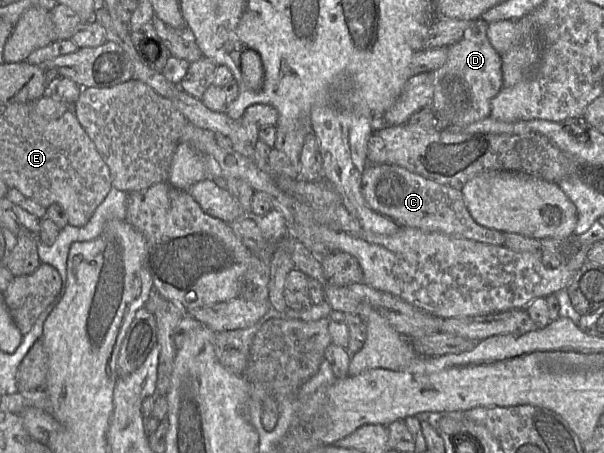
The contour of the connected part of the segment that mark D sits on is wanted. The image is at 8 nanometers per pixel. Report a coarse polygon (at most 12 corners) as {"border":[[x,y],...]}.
{"border":[[482,18],[447,47],[429,108],[451,127],[489,117],[501,57]]}

